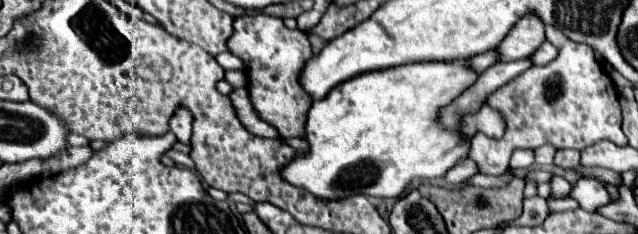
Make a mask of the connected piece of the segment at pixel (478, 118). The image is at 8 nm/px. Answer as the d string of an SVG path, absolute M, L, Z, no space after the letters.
M483 105L475 115L463 117L463 133L467 137L473 137L475 131L483 131L485 135L493 135L499 139L505 131L505 121L501 113L493 111L489 105Z

